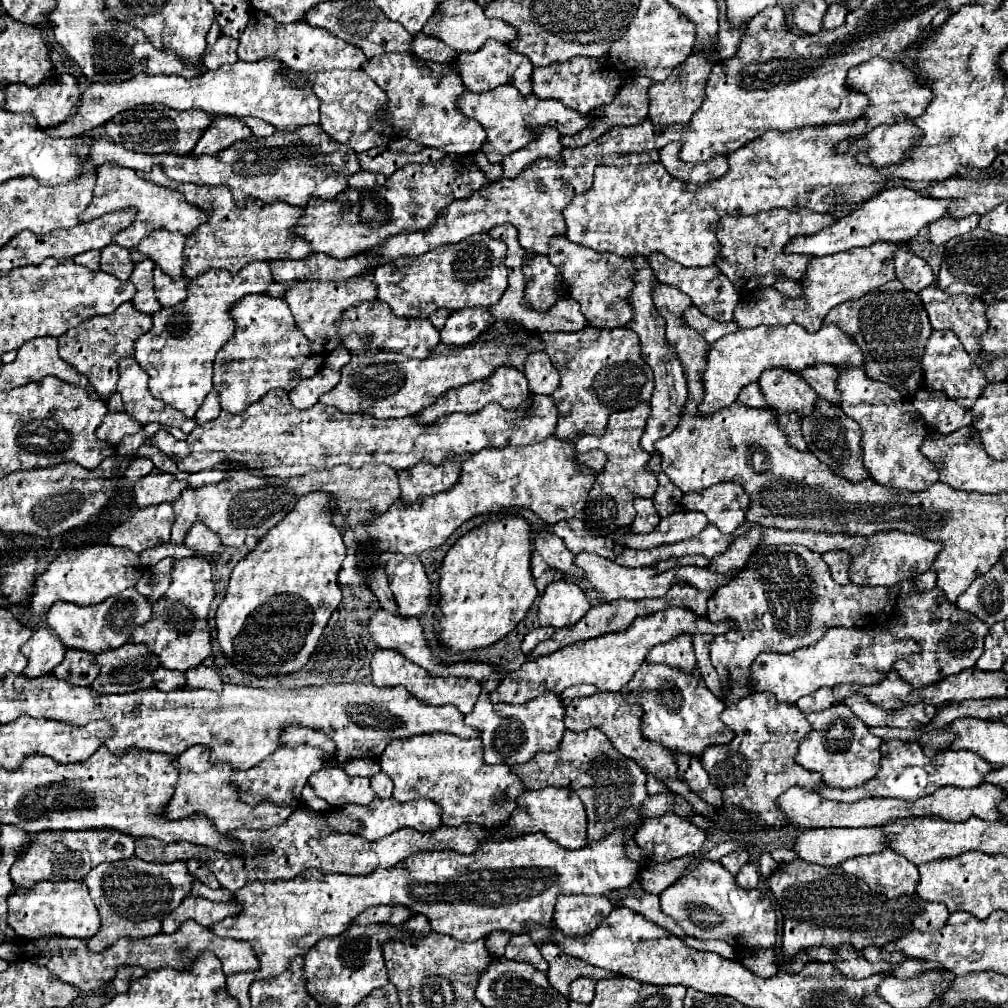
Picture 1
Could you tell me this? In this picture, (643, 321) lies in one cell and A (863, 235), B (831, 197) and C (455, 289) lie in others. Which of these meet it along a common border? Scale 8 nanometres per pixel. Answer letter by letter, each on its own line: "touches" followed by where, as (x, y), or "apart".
A: apart
B: touches (638, 254)
C: apart

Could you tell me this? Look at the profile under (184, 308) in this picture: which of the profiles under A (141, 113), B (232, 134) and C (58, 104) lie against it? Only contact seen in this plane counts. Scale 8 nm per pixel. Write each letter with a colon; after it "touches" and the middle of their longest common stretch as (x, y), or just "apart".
A: apart
B: apart
C: apart

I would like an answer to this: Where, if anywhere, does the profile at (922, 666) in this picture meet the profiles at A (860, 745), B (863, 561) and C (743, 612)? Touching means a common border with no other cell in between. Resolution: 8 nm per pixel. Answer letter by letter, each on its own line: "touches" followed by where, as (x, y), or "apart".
A: apart
B: touches (902, 581)
C: touches (884, 605)

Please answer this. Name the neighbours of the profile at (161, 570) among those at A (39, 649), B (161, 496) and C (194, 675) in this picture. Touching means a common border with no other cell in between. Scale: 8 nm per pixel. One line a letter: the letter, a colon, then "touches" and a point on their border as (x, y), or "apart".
A: apart
B: apart
C: apart

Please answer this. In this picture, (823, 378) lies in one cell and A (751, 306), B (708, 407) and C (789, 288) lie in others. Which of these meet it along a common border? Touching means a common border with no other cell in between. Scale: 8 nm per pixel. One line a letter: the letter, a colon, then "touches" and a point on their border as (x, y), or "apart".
A: apart
B: touches (817, 362)
C: apart

